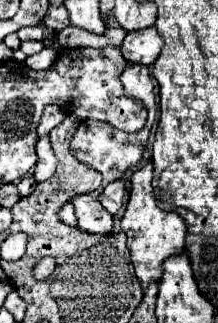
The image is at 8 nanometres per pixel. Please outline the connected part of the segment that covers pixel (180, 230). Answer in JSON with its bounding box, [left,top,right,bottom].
[121,163,185,291]

